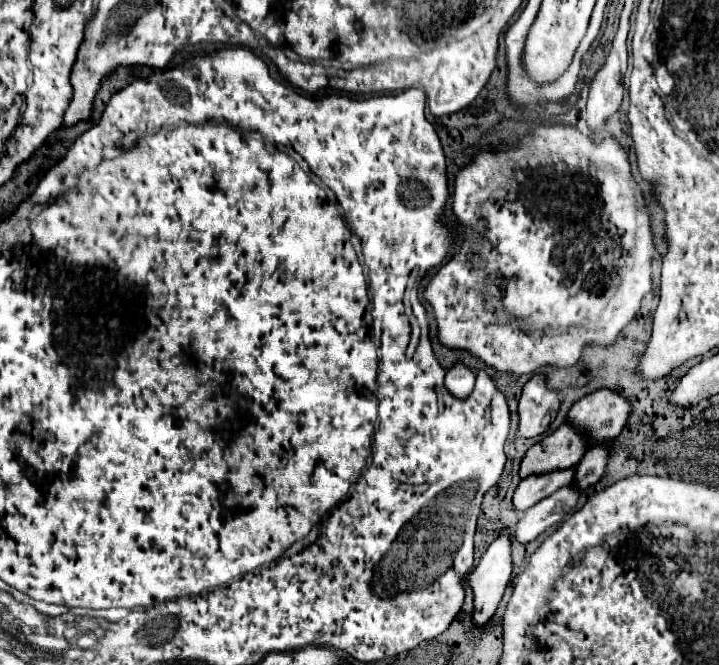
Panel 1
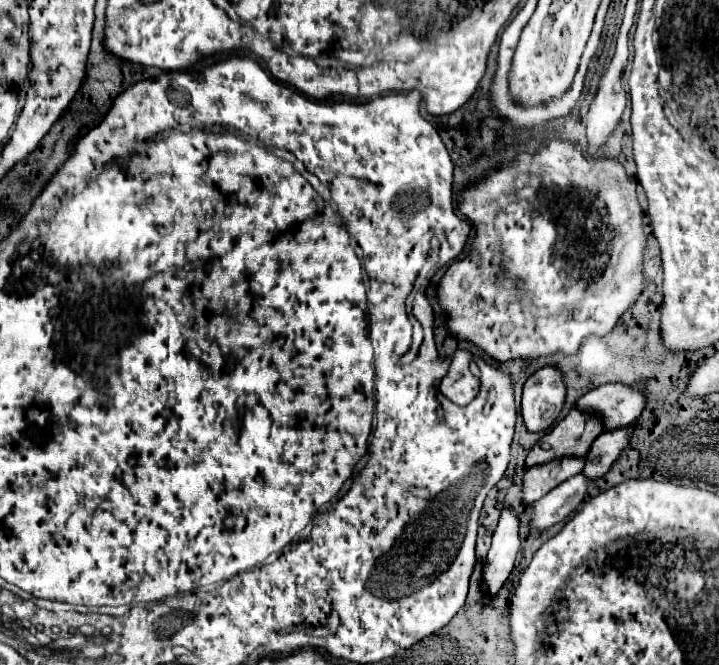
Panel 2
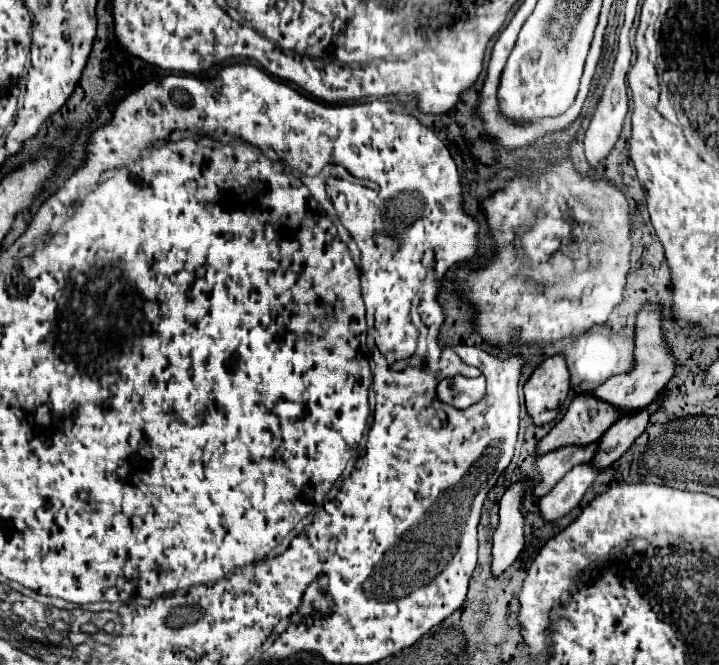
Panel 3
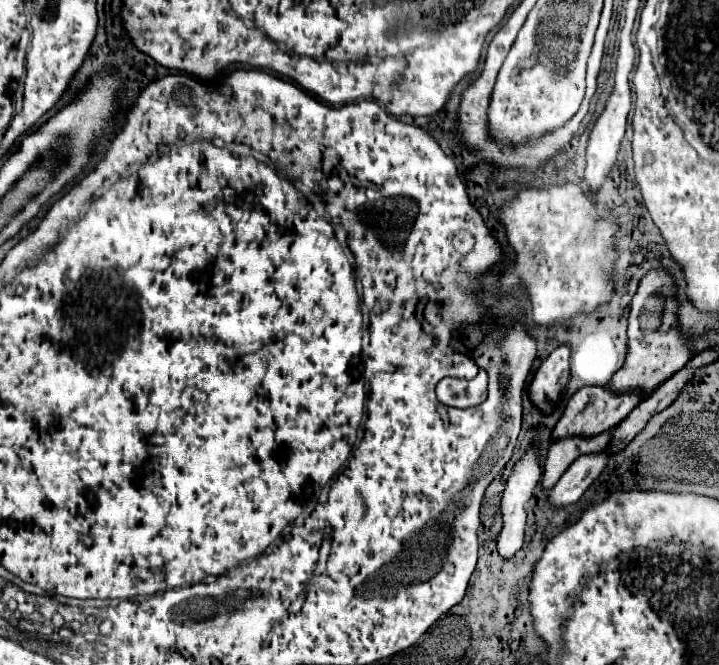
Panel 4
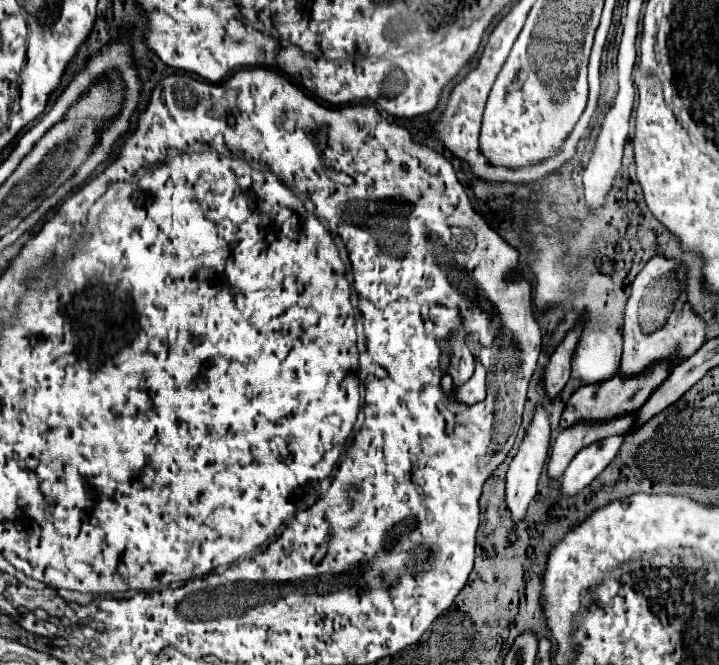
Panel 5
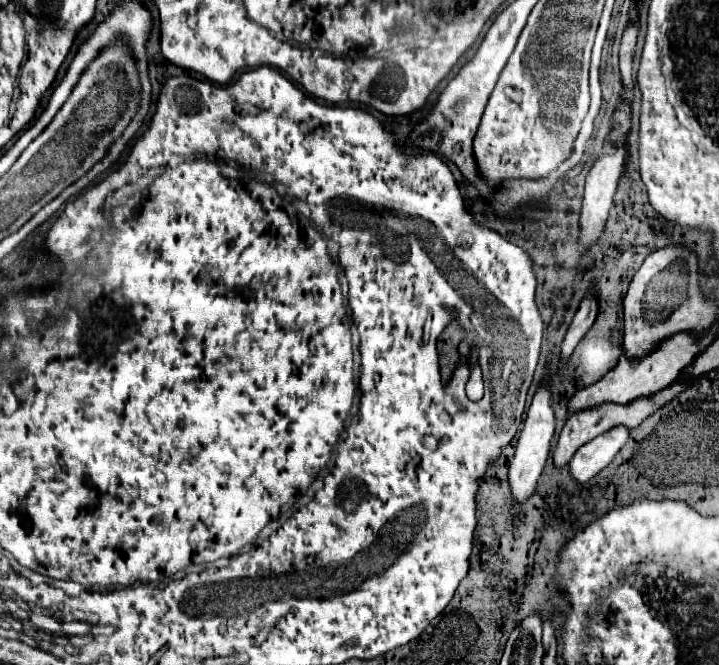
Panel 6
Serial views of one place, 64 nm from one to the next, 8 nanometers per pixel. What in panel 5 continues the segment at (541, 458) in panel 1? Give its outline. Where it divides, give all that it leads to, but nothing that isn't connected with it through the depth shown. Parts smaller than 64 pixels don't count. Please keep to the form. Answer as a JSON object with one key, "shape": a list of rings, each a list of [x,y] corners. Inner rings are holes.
{"shape":[[[658,364],[656,368],[644,372],[644,376],[634,376],[630,380],[622,376],[614,376],[600,384],[582,386],[566,402],[560,426],[570,428],[572,424],[580,420],[610,420],[612,416],[624,416],[624,412],[636,412],[636,408],[640,408],[648,400],[648,396],[666,380],[668,374],[670,374],[670,368],[666,364]]]}

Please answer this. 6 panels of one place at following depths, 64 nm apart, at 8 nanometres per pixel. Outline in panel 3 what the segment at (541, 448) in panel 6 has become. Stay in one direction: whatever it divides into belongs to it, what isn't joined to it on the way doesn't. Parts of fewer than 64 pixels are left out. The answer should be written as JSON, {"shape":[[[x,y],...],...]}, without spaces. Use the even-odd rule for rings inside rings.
{"shape":[[[512,484],[500,500],[500,522],[494,532],[492,548],[492,576],[502,576],[518,558],[524,548],[524,516],[520,512],[520,502],[524,494],[524,484]]]}

